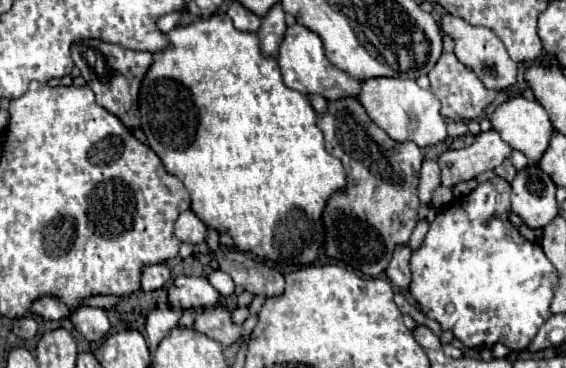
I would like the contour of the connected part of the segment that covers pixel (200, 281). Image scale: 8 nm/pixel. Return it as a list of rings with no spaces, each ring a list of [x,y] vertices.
[[[177,277],[169,285],[169,303],[175,309],[207,309],[219,305],[223,295],[207,277]]]

